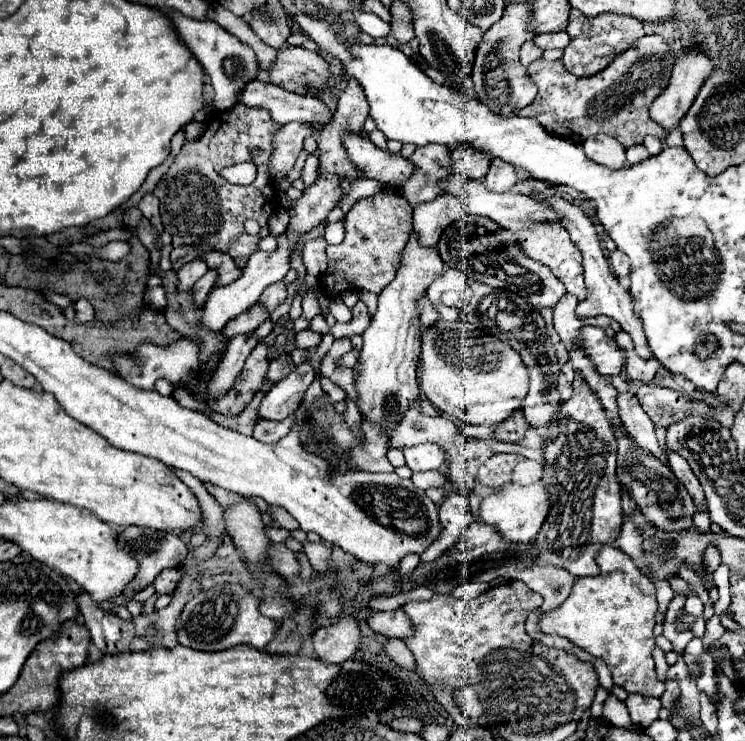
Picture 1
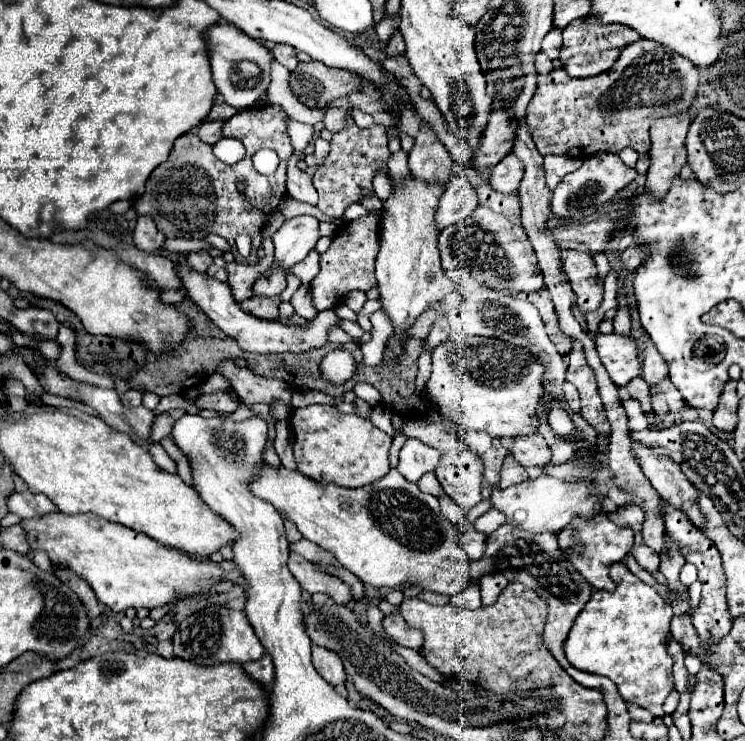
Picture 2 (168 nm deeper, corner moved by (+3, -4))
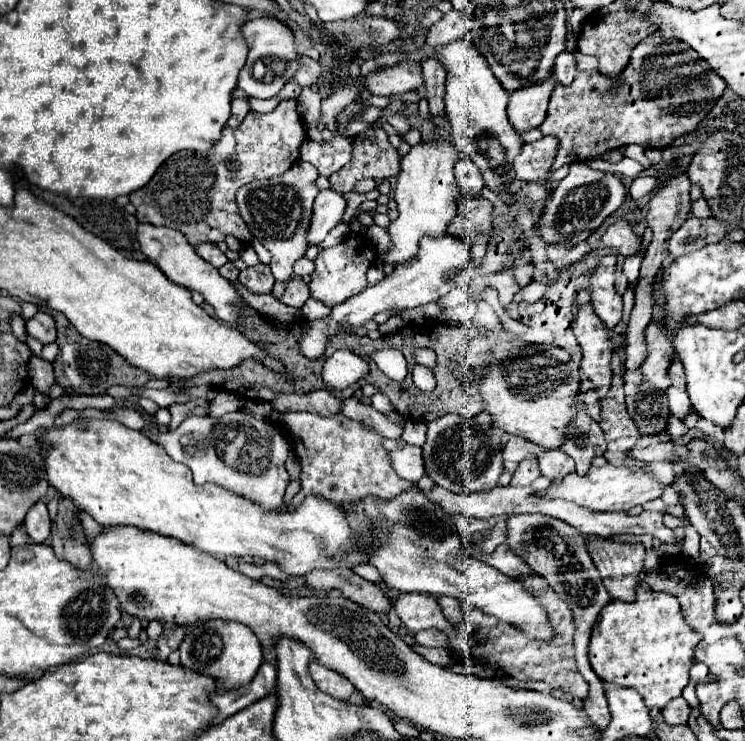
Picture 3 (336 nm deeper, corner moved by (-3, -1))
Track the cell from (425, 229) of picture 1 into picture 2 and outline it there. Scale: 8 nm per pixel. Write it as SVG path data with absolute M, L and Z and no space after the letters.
M454 172L452 180L446 186L444 196L440 198L440 208L436 212L436 226L442 230L450 224L456 224L470 216L478 206L478 196L472 184L466 180L464 174Z

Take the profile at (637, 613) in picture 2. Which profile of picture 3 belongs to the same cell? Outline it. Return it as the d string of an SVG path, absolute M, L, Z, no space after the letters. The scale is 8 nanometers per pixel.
M640 583L636 601L626 603L612 599L600 611L598 623L590 635L588 659L602 681L636 689L648 709L664 709L666 703L680 697L682 689L688 685L696 643L698 633L686 625L678 599L670 593L652 591Z

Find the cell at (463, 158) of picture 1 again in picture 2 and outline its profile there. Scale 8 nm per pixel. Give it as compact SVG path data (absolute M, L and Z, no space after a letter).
M494 110L482 136L482 150L474 154L474 170L490 172L506 154L510 154L516 140L516 128L518 120L512 120L504 110Z

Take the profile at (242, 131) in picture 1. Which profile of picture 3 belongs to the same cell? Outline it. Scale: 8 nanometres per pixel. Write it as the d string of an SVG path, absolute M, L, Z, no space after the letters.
M294 99L282 101L272 113L262 115L250 111L240 127L224 127L220 139L208 153L174 153L160 165L148 185L130 195L130 203L136 207L140 223L178 229L194 247L200 243L224 241L228 235L250 243L254 237L238 213L234 193L254 179L270 179L286 173L298 161L298 149L304 139L304 125L296 113Z

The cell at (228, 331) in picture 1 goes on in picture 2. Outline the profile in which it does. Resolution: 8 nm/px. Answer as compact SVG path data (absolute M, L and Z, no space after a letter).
M252 296L252 298L244 300L240 306L246 312L250 312L250 314L262 318L262 320L276 320L280 302L282 302L280 296L272 296L272 298L268 298L268 296L266 298L264 296Z

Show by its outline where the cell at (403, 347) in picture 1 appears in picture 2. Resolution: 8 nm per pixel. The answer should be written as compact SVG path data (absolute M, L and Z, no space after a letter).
M410 174L392 188L392 196L384 202L380 218L380 252L376 256L376 280L382 308L396 328L394 336L386 344L384 362L394 362L394 358L402 354L402 342L408 340L402 334L414 324L426 306L444 298L456 288L454 282L444 274L438 254L434 214L442 194L444 188L440 188L440 184L424 184L424 180L416 180Z

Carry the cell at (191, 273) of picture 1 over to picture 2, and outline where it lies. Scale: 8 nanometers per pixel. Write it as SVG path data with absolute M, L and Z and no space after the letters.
M194 252L194 254L188 254L188 258L186 258L186 266L196 272L206 272L212 262L214 262L214 258L208 252Z

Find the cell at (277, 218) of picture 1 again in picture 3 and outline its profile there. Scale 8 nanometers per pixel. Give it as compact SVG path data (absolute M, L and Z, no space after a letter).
M258 263L254 267L246 267L240 271L238 281L252 293L270 293L274 285L274 277L270 273L270 267L264 263Z

